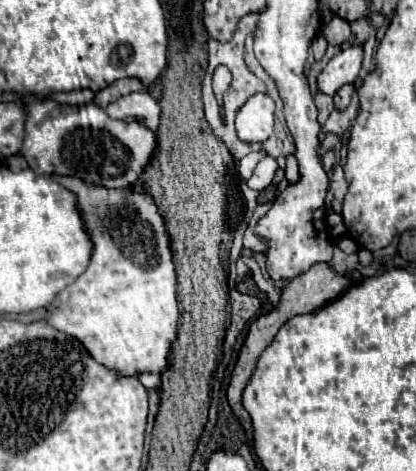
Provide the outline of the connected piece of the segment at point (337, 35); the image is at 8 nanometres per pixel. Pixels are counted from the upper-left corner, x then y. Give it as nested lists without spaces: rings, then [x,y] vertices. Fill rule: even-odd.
[[[332,17],[332,21],[324,25],[322,35],[328,41],[328,45],[342,45],[342,43],[346,43],[350,39],[352,31],[350,31],[350,25],[344,19]]]

